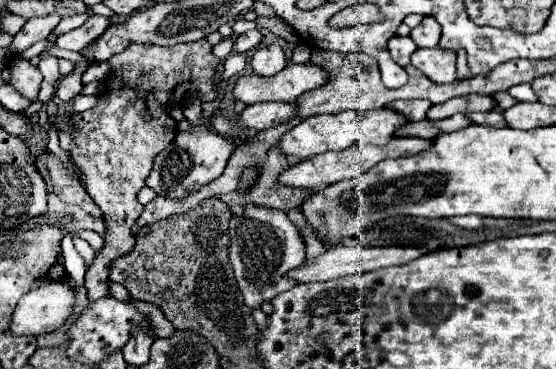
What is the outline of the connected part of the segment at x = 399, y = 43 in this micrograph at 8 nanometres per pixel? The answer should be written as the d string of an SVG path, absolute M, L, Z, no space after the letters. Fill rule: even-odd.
M392 37L390 41L388 41L388 51L390 51L390 55L392 55L392 59L398 63L398 65L402 65L402 67L406 67L408 63L410 63L410 55L416 51L418 47L416 47L416 43L410 39L410 37Z

